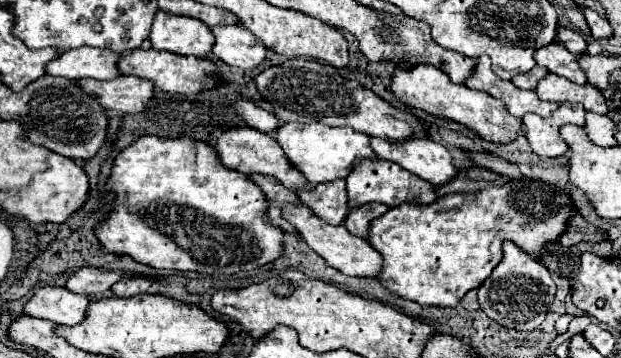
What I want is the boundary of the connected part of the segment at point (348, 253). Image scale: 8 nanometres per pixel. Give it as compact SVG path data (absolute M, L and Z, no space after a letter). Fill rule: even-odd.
M285 203L283 209L281 209L281 215L283 219L287 219L295 229L297 233L301 235L301 239L305 239L305 243L315 251L319 253L327 265L339 269L343 275L353 275L353 277L377 277L379 269L381 269L381 255L369 245L367 239L361 239L361 237L355 237L351 235L343 225L329 225L325 221L321 221L319 217L313 215L311 209L307 209L305 205L291 205L291 203Z

